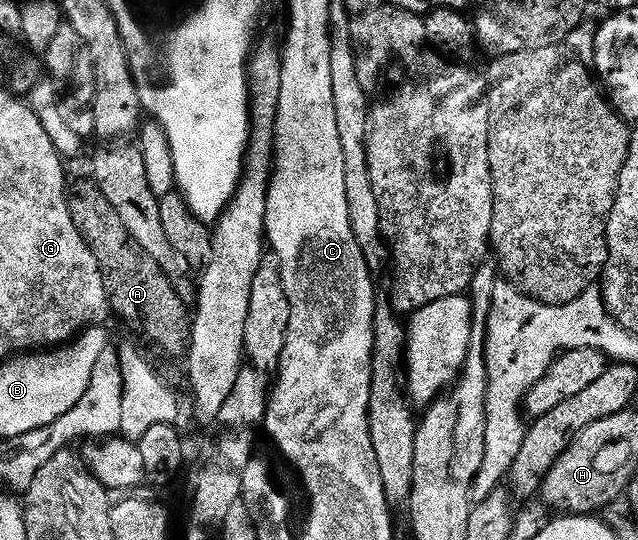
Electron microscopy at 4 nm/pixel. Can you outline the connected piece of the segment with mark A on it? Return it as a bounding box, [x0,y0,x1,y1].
[69,181,192,360]

